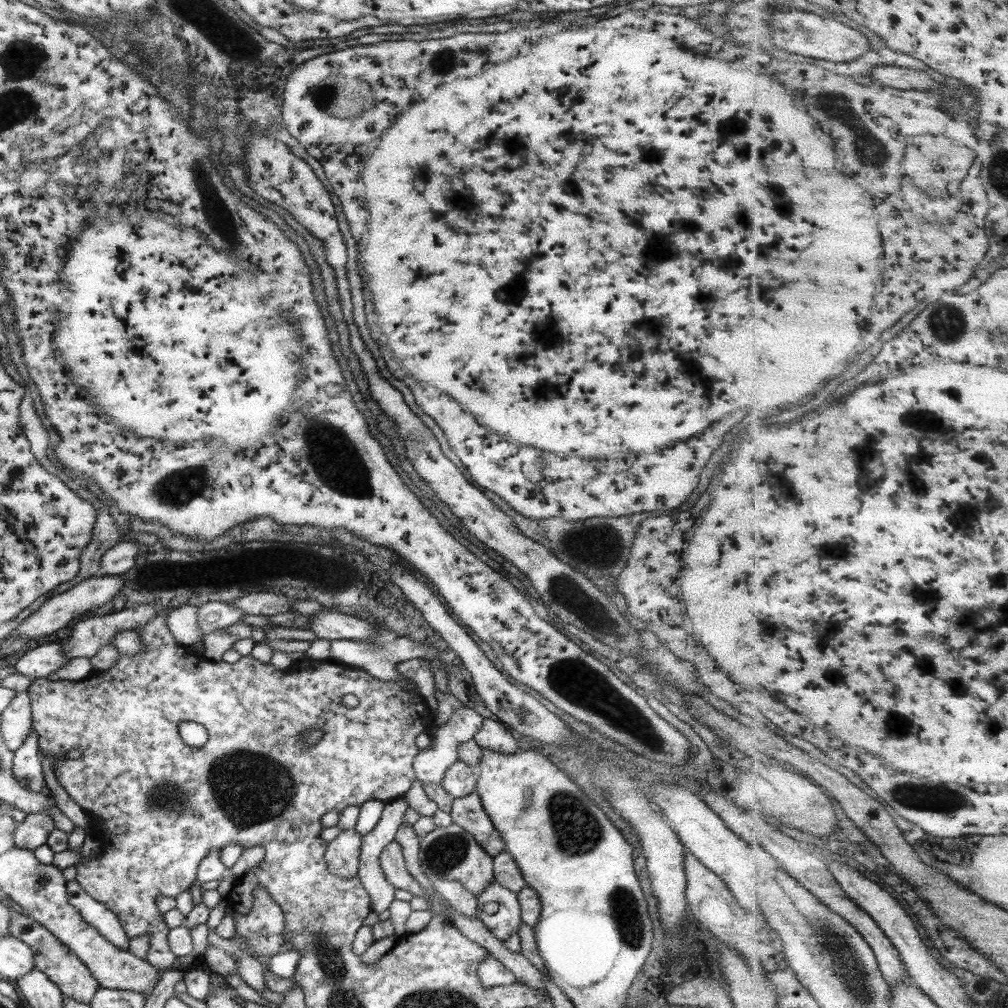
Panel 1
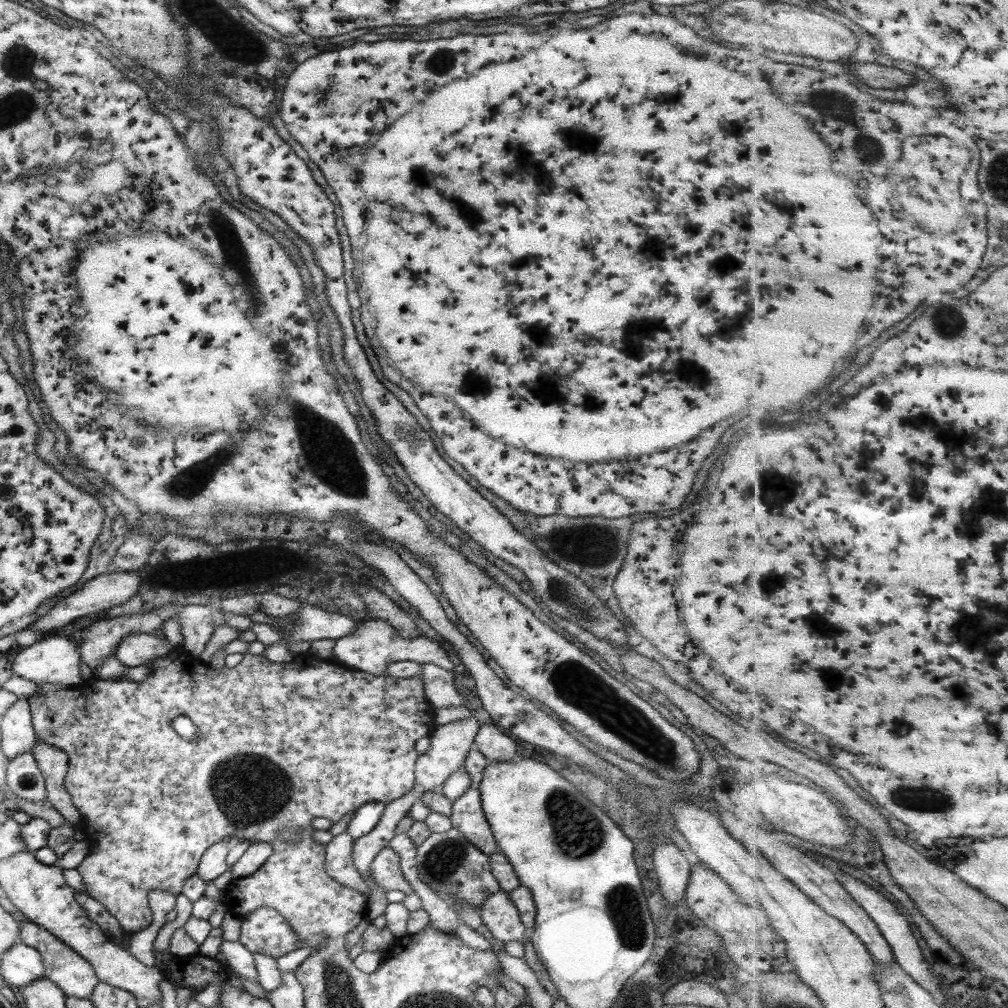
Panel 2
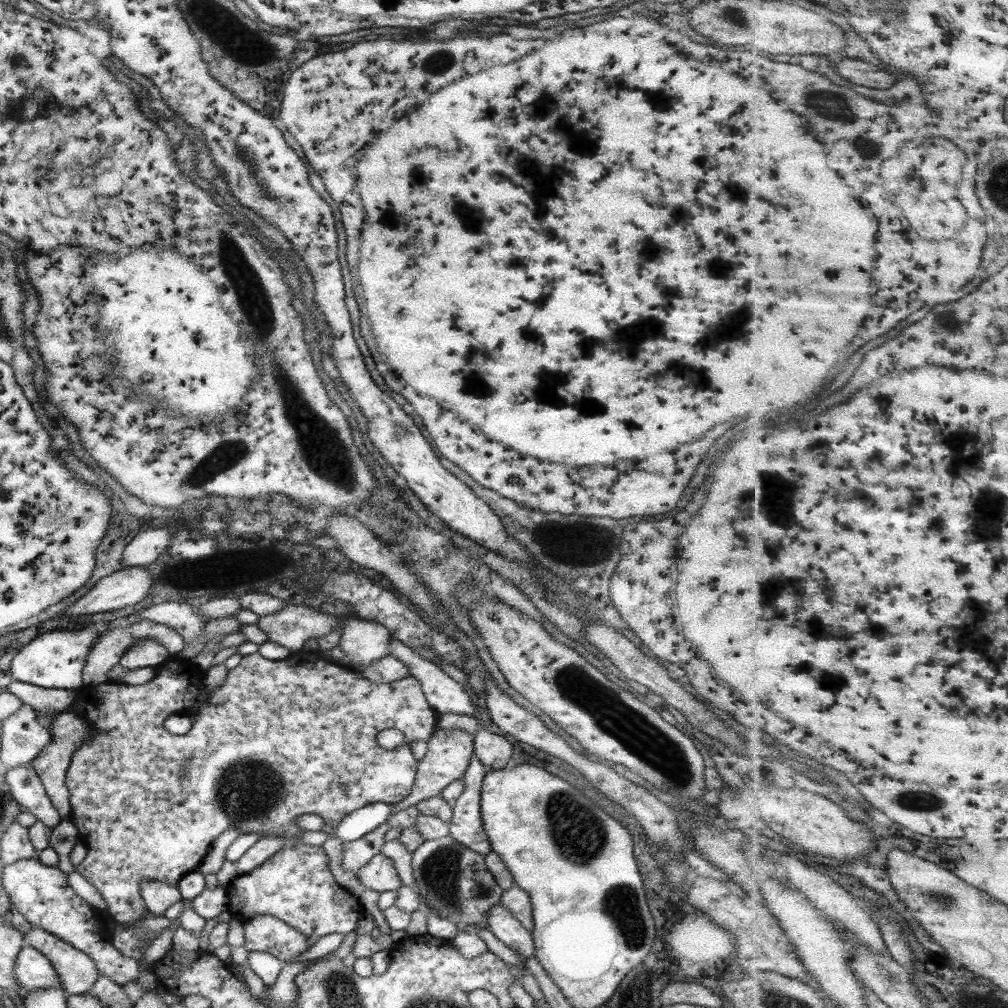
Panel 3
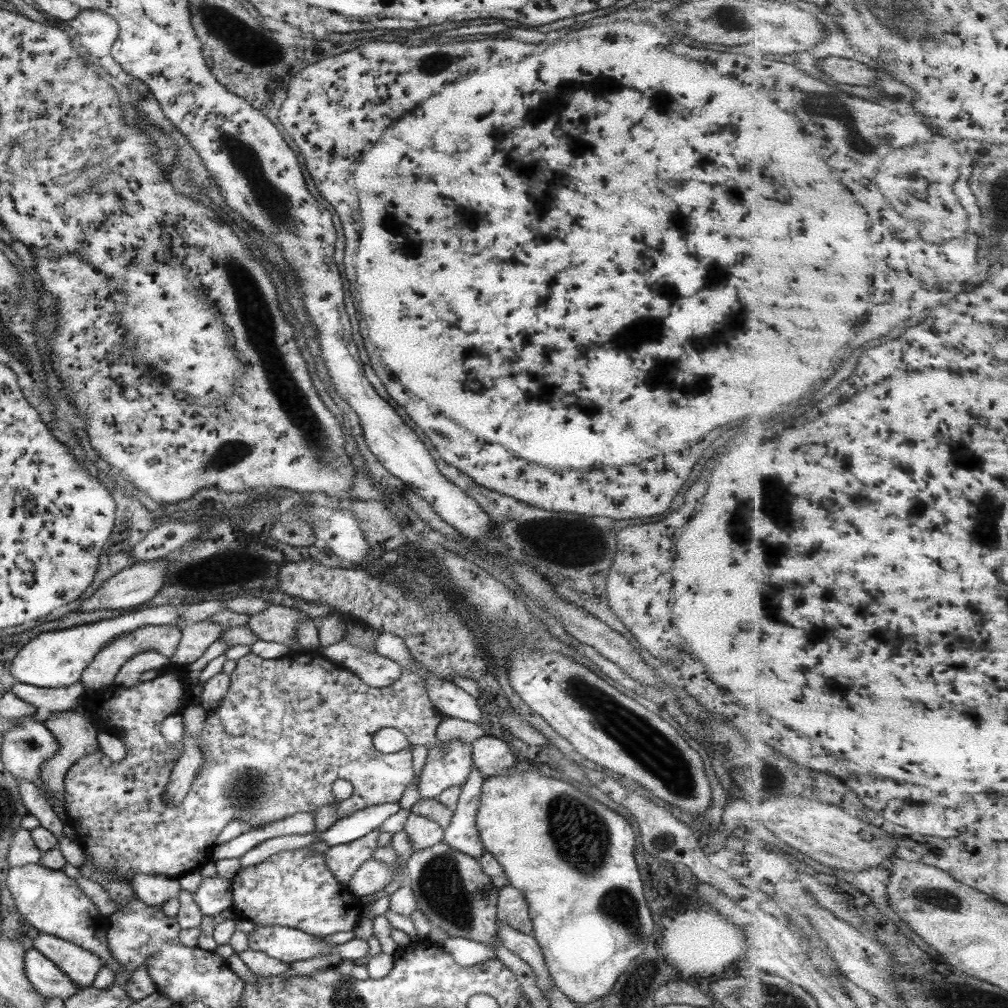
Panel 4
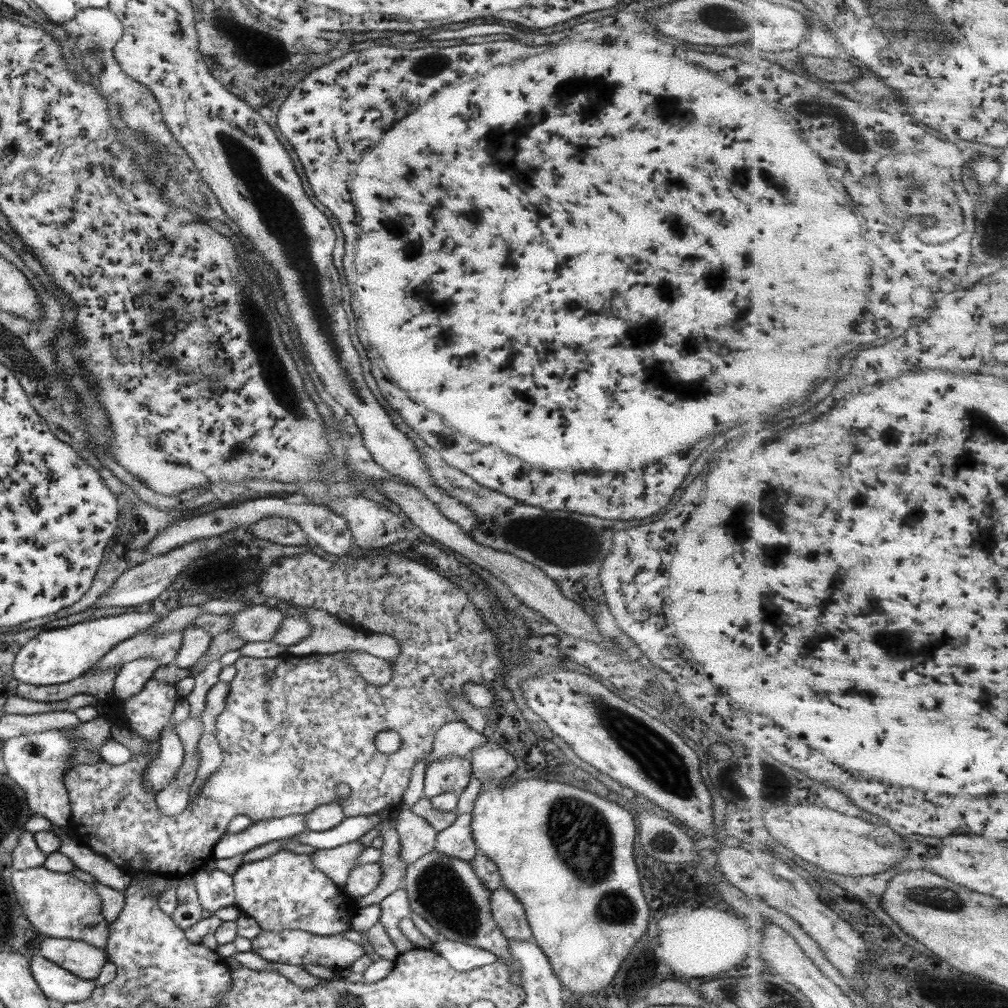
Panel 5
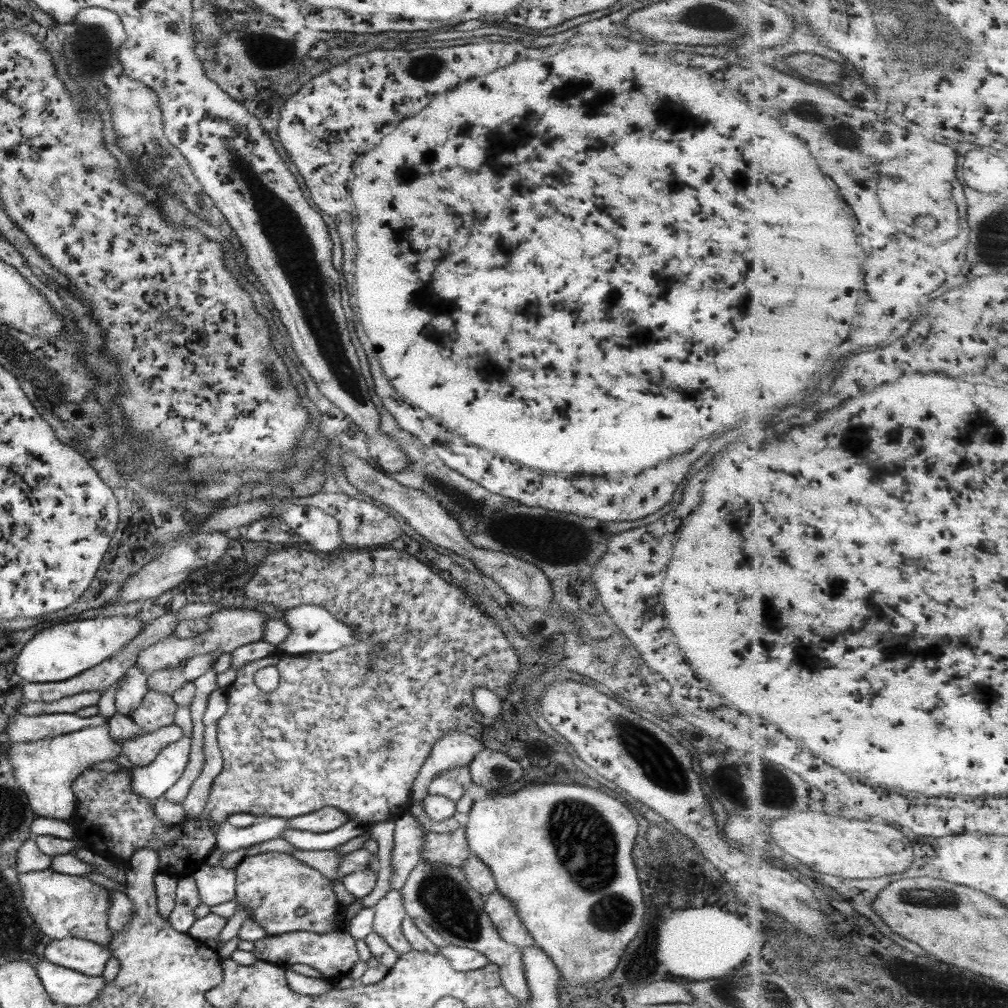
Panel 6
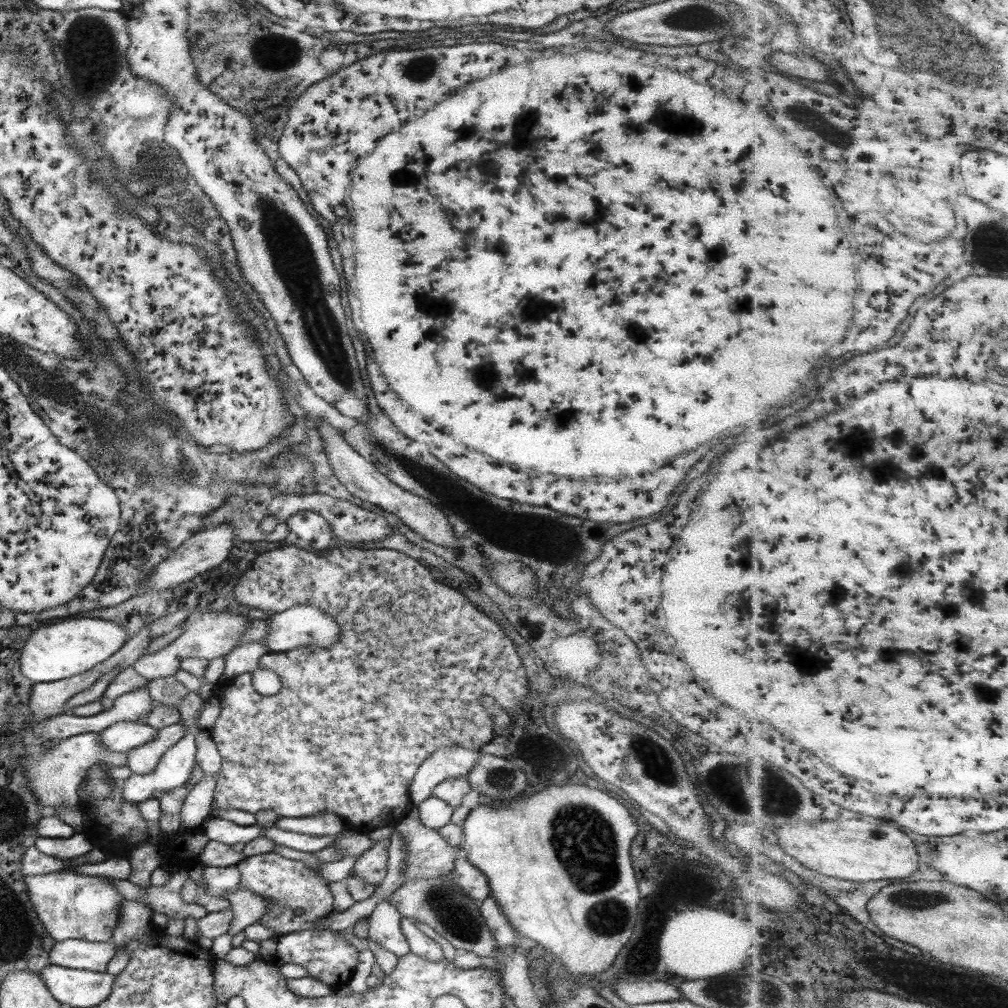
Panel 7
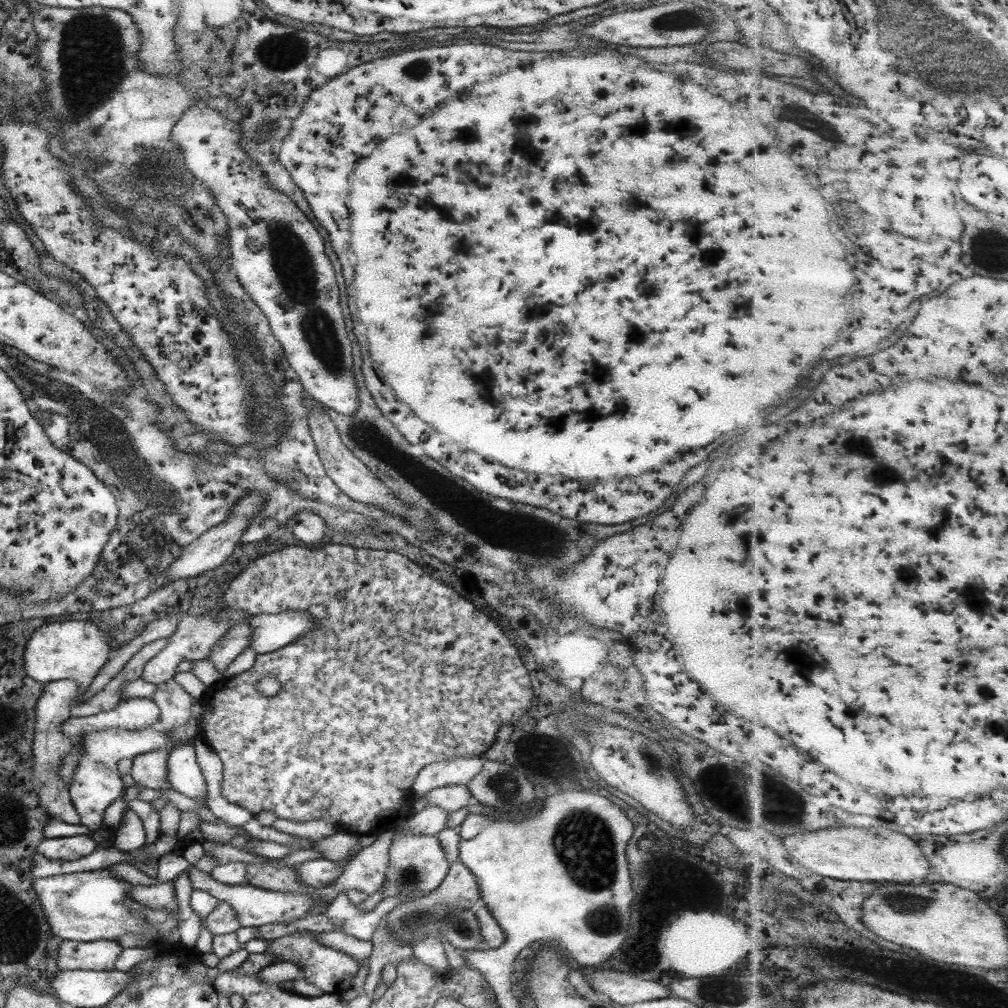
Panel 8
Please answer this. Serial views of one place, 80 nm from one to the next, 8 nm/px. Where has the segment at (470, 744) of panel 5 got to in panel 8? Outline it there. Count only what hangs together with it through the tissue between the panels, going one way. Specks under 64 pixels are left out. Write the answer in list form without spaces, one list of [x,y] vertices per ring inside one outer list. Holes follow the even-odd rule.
[[[456,756],[451,760],[432,762],[424,766],[411,783],[415,800],[423,798],[430,790],[452,784],[466,784],[481,770],[483,757]]]

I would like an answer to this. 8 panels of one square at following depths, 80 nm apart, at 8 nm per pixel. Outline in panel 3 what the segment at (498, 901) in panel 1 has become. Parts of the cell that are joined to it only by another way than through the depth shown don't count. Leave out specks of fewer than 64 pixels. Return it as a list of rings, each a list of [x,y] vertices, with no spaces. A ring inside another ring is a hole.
[[[500,902],[490,908],[486,918],[488,931],[498,938],[507,948],[514,950],[518,956],[527,959],[536,954],[532,934],[521,927]]]

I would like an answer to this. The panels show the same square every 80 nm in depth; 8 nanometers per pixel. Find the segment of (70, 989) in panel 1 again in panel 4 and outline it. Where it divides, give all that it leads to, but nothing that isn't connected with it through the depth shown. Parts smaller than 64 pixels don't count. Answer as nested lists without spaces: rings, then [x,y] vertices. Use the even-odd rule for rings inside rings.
[[[39,932],[32,946],[81,989],[90,986],[102,966],[97,955],[56,936]]]

